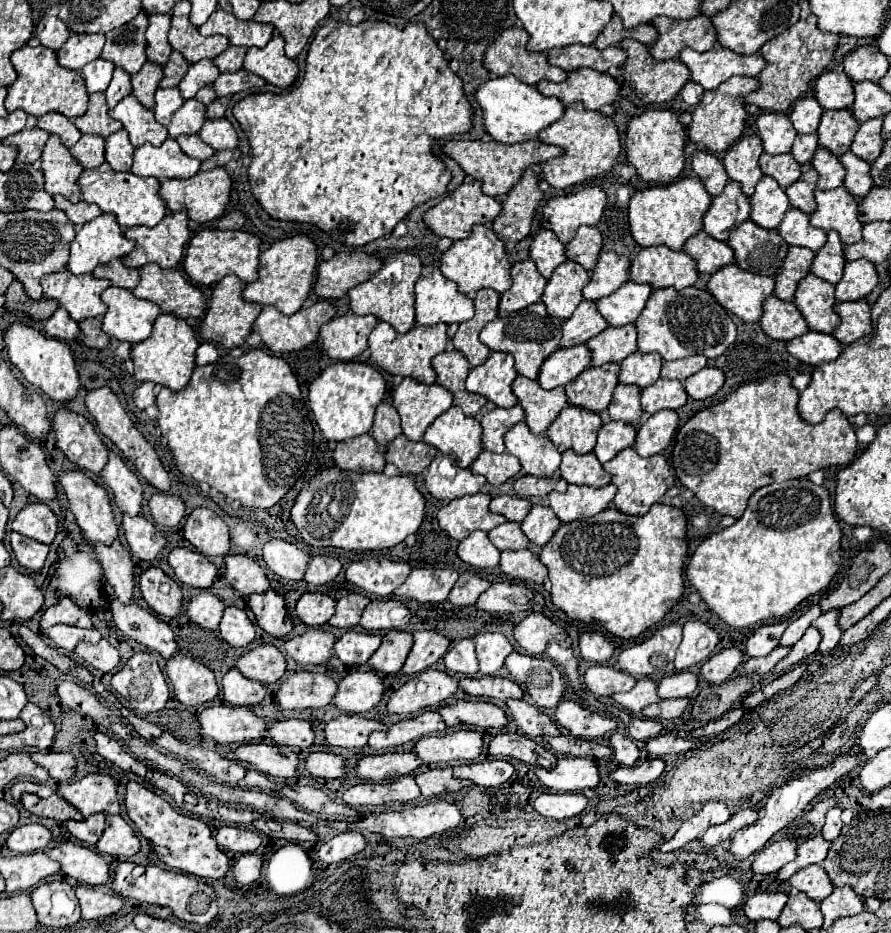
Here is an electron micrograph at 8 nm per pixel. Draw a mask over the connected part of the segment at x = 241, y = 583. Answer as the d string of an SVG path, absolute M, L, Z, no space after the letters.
M227 555L225 565L227 565L227 571L225 571L227 581L241 595L249 597L253 593L265 593L271 589L267 575L257 561L249 559L245 555Z

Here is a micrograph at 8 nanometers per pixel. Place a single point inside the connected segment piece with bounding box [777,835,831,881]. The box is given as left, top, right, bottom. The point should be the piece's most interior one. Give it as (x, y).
(814, 850)

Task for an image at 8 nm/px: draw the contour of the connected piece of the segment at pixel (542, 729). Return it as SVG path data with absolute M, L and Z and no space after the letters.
M525 699L519 701L507 701L507 707L517 723L517 727L521 727L525 731L527 737L535 739L541 735L559 735L559 727L549 719L549 715L541 713L535 705L527 703Z

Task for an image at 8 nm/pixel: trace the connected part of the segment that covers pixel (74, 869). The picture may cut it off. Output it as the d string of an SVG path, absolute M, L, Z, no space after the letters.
M65 841L55 849L45 851L53 861L57 861L65 875L85 883L85 885L103 885L109 881L109 865L101 853L93 847Z

